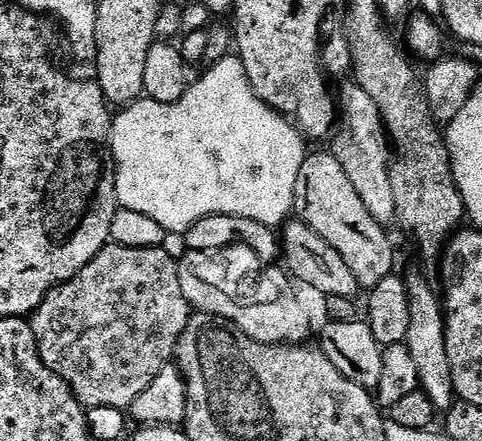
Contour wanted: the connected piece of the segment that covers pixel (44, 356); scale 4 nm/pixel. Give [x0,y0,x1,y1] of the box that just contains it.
[31,242,191,409]

